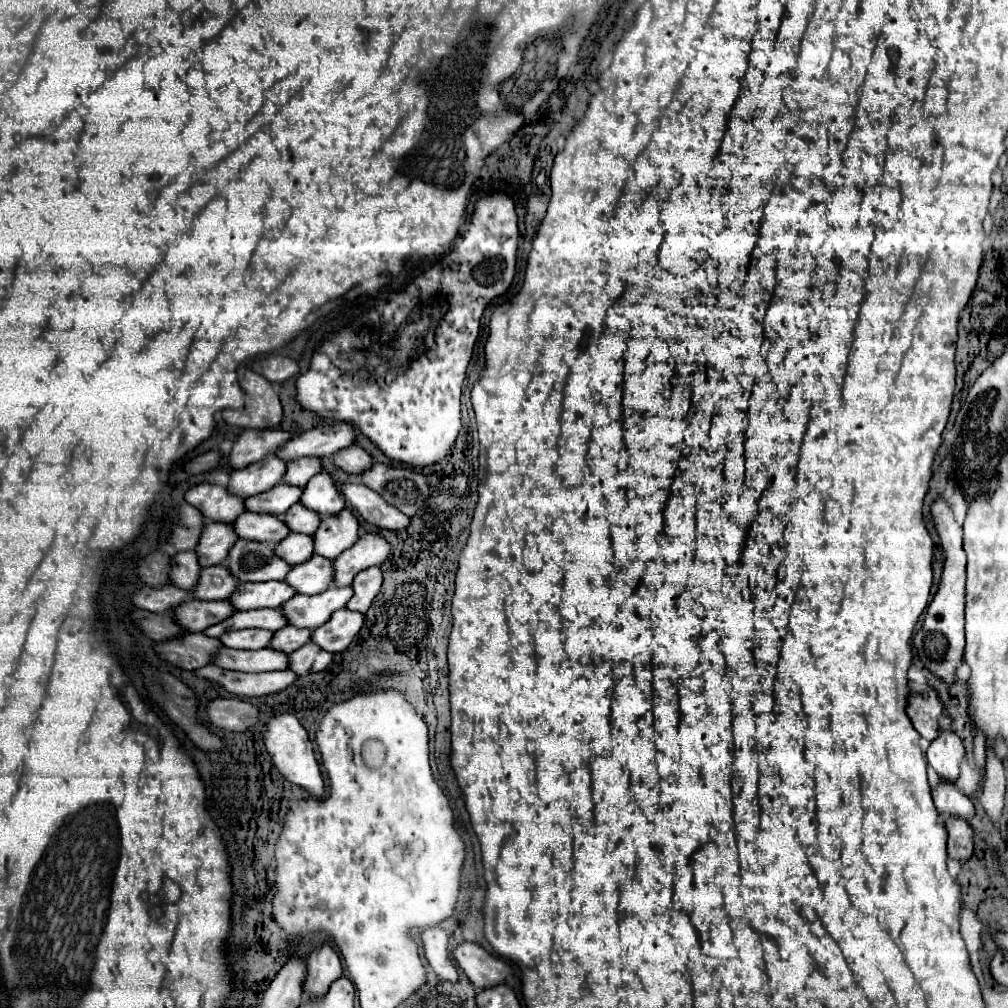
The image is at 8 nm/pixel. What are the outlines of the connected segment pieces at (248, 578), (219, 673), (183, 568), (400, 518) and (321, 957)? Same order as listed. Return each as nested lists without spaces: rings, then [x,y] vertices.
[[[238,540],[230,550],[228,570],[240,582],[268,582],[268,580],[284,580],[288,570],[288,562],[276,558],[276,548],[272,544]]]
[[[208,664],[200,670],[196,670],[198,676],[212,680],[214,684],[222,686],[234,696],[268,696],[268,694],[278,694],[286,688],[290,688],[298,676],[292,670],[278,670],[278,672],[260,672],[260,674],[246,674],[246,672],[236,672],[236,670],[224,670],[216,664]]]
[[[178,552],[174,556],[174,566],[170,572],[170,580],[174,582],[174,586],[184,588],[184,590],[194,590],[198,576],[200,576],[200,562],[196,558],[194,552]]]
[[[364,484],[342,486],[342,496],[346,498],[346,502],[350,502],[350,506],[354,510],[358,510],[358,514],[366,522],[370,522],[382,530],[408,528],[410,516],[400,514],[400,510],[396,510],[394,506],[388,506],[388,502],[384,502],[384,498],[380,498],[380,494],[376,494],[374,490],[370,490]]]
[[[332,942],[316,946],[314,952],[308,956],[308,976],[304,982],[304,996],[306,998],[324,996],[328,986],[340,976],[342,976],[342,962]]]

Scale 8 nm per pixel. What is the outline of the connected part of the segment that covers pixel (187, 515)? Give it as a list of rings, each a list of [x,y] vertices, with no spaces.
[[[190,504],[180,506],[180,520],[172,532],[172,544],[176,550],[196,550],[196,542],[200,542],[200,534],[204,528],[204,516]]]

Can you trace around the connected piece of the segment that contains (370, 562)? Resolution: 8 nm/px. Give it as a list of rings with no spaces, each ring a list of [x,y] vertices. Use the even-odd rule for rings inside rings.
[[[364,532],[358,542],[334,560],[334,584],[350,586],[352,578],[370,566],[380,566],[390,558],[388,540],[378,532]]]

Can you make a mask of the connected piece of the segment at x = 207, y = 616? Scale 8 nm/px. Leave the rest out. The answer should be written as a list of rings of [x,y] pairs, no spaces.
[[[192,598],[172,610],[174,618],[180,626],[184,626],[190,632],[204,632],[208,626],[214,626],[218,622],[224,622],[238,610],[232,606],[230,600],[198,600]]]

